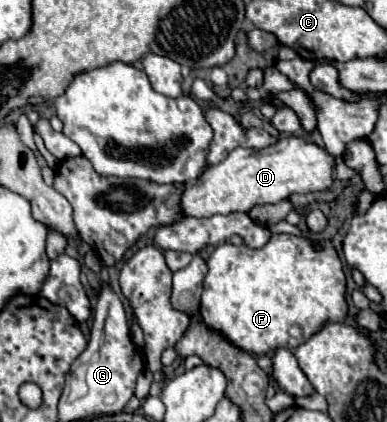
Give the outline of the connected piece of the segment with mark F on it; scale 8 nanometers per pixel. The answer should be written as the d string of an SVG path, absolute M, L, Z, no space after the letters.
M272 235L260 249L248 249L246 245L224 243L218 245L208 257L208 275L204 277L204 293L200 315L204 323L224 335L234 347L260 357L274 353L280 347L294 351L312 333L320 329L324 321L344 321L346 317L346 279L340 257L330 241L322 241L324 249L316 251L308 239L294 235Z

